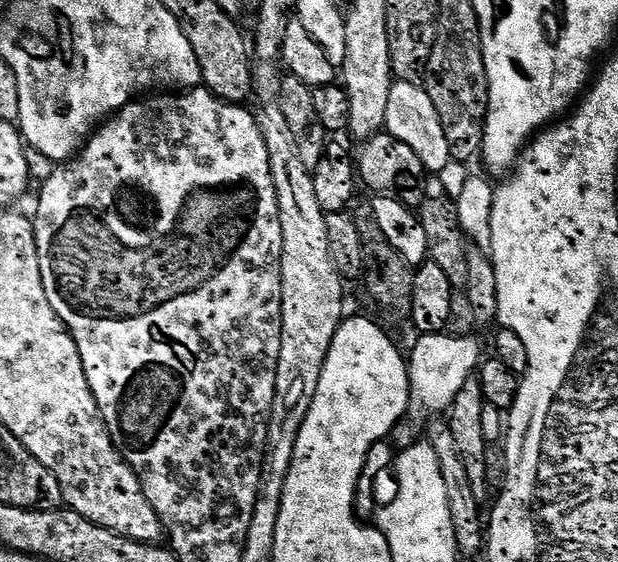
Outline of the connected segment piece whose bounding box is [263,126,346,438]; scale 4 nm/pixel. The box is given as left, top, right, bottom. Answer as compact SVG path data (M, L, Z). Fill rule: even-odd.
M266 126L263 129L282 222L280 349L276 359L276 397L272 415L268 417L268 435L292 438L298 431L297 417L305 411L305 401L316 387L330 342L345 315L346 284L328 254L325 212L314 196L313 173L303 162L294 141L279 128Z

